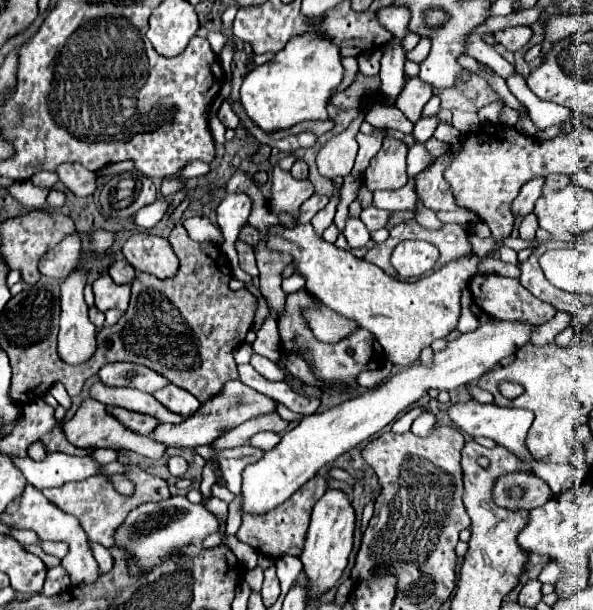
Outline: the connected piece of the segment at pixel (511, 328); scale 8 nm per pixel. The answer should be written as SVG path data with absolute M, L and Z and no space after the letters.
M492 320L480 324L474 332L460 334L448 348L434 354L434 366L428 368L424 364L410 366L404 372L388 378L384 384L374 388L372 392L354 396L330 408L322 414L310 414L300 420L300 424L288 430L282 440L254 464L248 464L242 472L242 494L240 508L242 514L268 514L276 506L284 504L298 488L302 488L316 472L336 460L340 454L368 440L372 434L380 432L386 424L390 424L400 412L410 408L420 396L424 396L430 388L434 390L454 390L458 386L470 384L482 374L490 372L502 358L516 354L518 348L526 346L536 332L532 322L520 320Z

